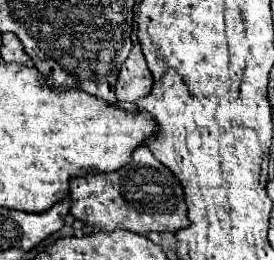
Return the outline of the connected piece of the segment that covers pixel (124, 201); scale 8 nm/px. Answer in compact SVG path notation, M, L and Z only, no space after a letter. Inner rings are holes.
M138 147L132 153L132 163L126 167L102 173L102 175L86 175L72 179L72 215L96 231L114 231L128 229L140 235L148 235L150 231L170 231L176 233L188 227L186 217L186 199L180 181L172 175L168 167L164 167L148 147Z

